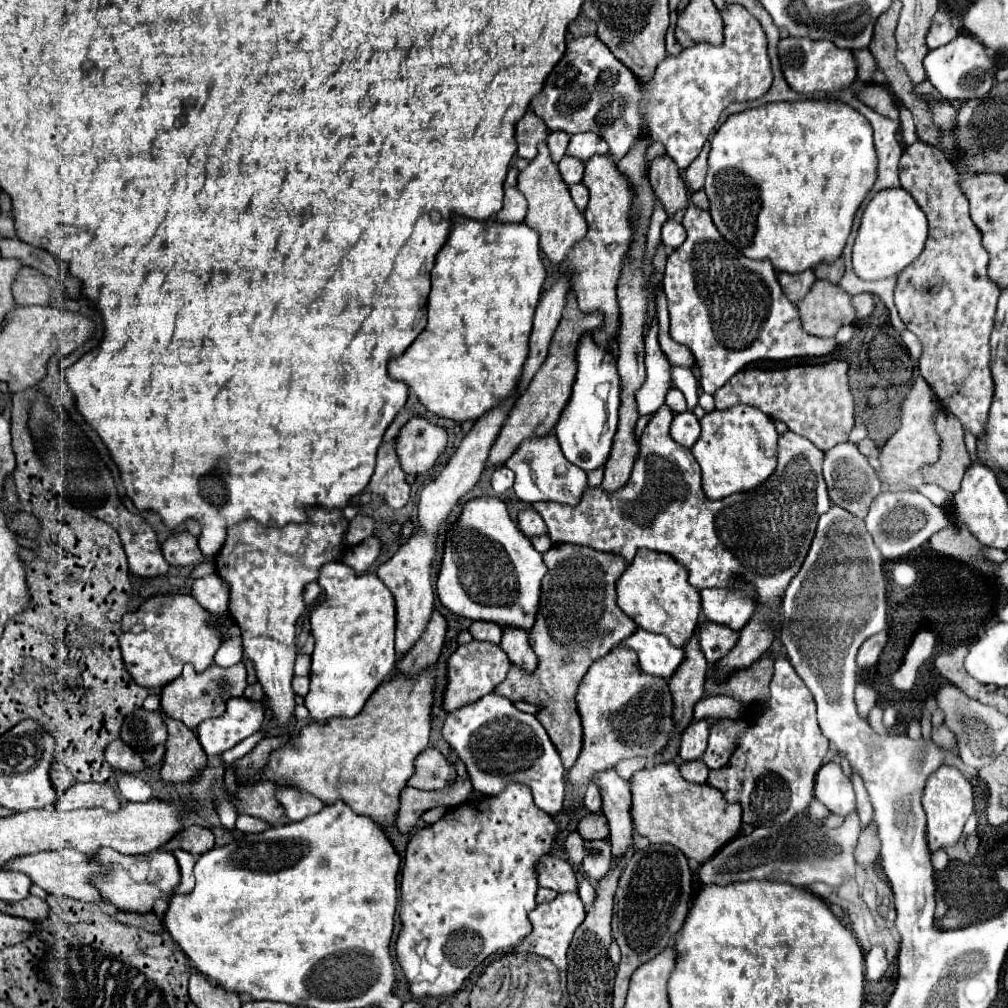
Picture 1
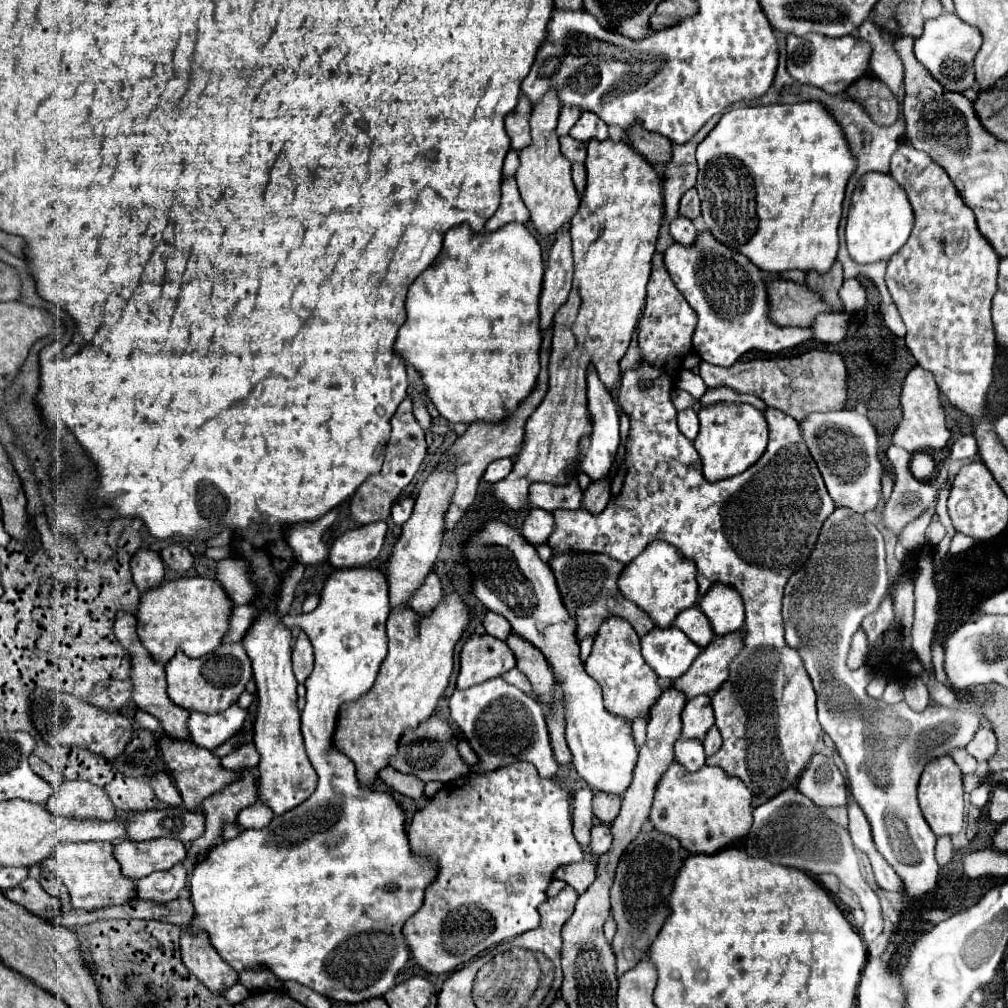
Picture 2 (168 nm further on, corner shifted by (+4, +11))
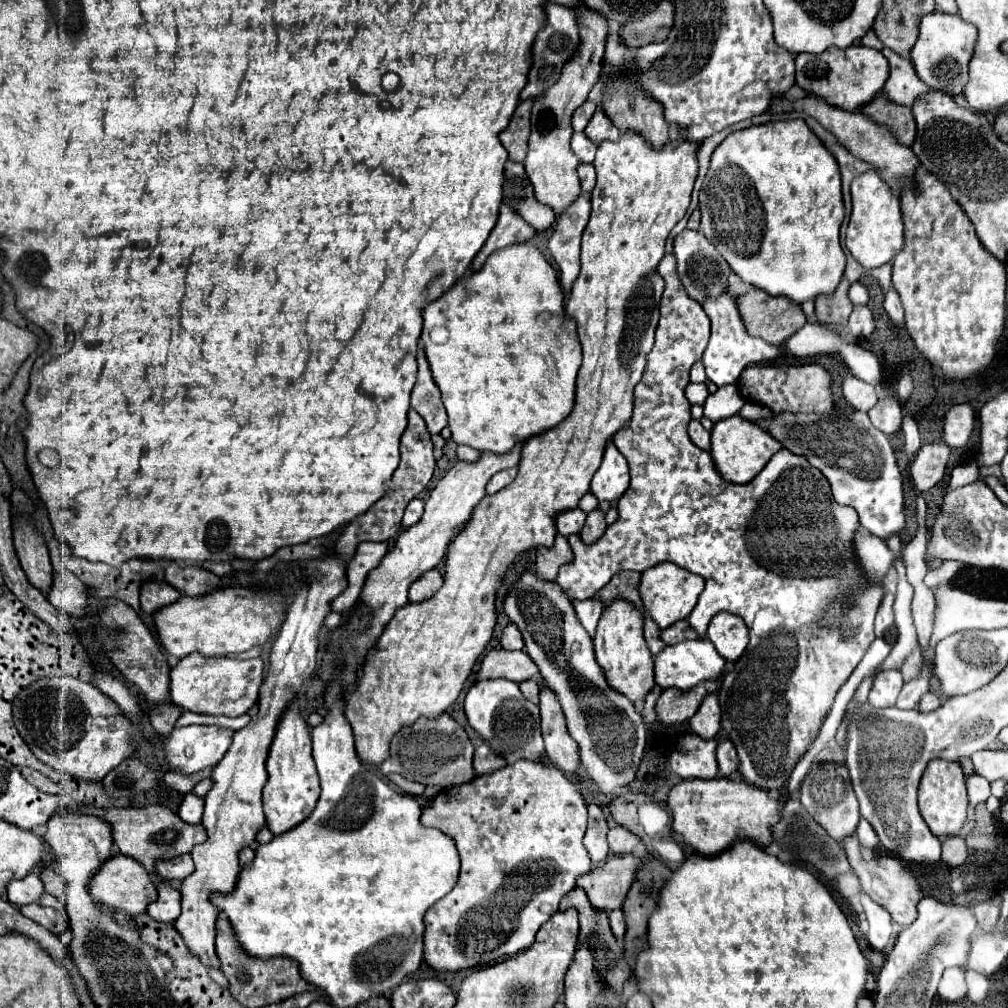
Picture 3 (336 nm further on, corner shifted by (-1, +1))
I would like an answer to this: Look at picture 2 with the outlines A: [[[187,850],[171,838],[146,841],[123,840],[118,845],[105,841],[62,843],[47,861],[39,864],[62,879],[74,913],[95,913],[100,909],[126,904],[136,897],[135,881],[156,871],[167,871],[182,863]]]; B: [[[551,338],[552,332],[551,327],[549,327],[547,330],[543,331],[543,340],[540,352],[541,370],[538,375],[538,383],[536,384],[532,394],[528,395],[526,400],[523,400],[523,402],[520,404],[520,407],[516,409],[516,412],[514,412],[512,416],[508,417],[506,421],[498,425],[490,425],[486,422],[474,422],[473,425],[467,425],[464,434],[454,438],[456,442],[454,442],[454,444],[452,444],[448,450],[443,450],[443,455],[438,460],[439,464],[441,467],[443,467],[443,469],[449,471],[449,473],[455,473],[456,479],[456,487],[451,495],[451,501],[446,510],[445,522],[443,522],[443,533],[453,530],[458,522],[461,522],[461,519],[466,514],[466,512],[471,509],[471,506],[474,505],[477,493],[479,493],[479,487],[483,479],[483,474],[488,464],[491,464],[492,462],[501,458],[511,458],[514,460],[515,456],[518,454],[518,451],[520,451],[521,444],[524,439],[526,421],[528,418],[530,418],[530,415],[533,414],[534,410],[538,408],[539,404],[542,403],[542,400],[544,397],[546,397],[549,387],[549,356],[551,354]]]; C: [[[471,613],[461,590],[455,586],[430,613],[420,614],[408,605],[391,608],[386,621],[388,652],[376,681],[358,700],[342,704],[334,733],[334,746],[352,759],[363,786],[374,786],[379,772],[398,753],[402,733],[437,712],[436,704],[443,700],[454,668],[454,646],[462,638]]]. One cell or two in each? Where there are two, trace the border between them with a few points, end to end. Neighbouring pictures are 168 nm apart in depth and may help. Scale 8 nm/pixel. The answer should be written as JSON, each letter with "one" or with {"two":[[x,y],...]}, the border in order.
{"A":{"two":[[115,845],[113,847],[113,856],[118,862],[121,871],[135,880]]},"B":"one","C":"one"}

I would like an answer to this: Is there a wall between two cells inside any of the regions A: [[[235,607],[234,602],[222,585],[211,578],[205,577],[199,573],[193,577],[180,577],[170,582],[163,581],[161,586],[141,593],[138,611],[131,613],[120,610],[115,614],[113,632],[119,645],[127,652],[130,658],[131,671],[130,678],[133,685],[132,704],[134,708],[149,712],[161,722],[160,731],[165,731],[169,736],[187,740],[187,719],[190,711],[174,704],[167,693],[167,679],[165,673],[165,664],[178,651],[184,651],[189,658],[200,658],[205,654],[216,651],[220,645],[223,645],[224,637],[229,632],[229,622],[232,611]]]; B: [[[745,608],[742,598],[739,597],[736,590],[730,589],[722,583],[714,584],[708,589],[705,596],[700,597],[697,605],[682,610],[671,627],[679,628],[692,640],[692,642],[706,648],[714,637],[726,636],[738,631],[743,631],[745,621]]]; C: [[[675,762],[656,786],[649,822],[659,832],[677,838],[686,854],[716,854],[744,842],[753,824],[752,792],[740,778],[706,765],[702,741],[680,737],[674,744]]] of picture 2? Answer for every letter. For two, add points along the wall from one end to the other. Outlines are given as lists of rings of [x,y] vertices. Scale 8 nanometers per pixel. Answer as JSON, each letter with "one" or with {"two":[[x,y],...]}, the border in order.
{"A":{"two":[[135,613],[137,636],[149,653],[164,665]]},"B":{"two":[[698,605],[707,621],[715,636]]},"C":{"two":[[675,762],[677,761],[689,771],[695,771],[702,765],[705,765]]}}

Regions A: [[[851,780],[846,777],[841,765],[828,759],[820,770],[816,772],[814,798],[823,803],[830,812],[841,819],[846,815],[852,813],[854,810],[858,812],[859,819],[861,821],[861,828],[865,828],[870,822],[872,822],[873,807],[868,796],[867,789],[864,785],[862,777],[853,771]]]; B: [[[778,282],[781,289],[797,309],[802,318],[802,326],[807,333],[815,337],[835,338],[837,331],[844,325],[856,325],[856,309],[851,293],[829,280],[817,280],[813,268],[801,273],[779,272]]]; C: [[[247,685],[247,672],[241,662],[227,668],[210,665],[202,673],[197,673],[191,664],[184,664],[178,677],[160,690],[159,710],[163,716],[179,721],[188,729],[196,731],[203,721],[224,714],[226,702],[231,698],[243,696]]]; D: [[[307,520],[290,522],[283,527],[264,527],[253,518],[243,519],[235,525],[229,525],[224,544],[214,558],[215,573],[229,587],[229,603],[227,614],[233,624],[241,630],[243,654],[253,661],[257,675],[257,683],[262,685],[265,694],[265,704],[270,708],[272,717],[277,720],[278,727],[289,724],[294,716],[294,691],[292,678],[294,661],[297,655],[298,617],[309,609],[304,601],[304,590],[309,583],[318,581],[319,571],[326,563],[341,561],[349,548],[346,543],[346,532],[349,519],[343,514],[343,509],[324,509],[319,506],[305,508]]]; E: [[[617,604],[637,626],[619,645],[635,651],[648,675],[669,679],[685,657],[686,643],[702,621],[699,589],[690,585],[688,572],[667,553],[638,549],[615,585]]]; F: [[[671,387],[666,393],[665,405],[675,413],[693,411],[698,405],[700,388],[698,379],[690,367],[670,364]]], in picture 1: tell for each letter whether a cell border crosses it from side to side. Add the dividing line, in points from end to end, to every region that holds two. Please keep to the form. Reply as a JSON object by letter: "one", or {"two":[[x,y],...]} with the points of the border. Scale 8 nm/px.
{"A":{"two":[[851,780],[856,803],[855,810]]},"B":{"two":[[817,280],[805,297],[796,304]]},"C":"one","D":"one","E":{"two":[[637,628],[663,634],[674,645],[682,648]]},"F":{"two":[[671,387],[675,387],[680,391],[687,403],[686,407],[688,409]]}}

